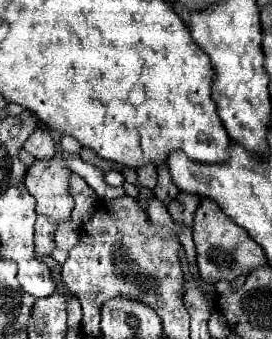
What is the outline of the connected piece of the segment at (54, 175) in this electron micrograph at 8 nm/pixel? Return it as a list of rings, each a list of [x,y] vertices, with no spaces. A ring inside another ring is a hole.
[[[55,153],[51,159],[35,161],[25,177],[27,191],[37,201],[37,213],[47,215],[55,223],[69,219],[75,199],[69,191],[71,171],[67,159],[61,153]]]

